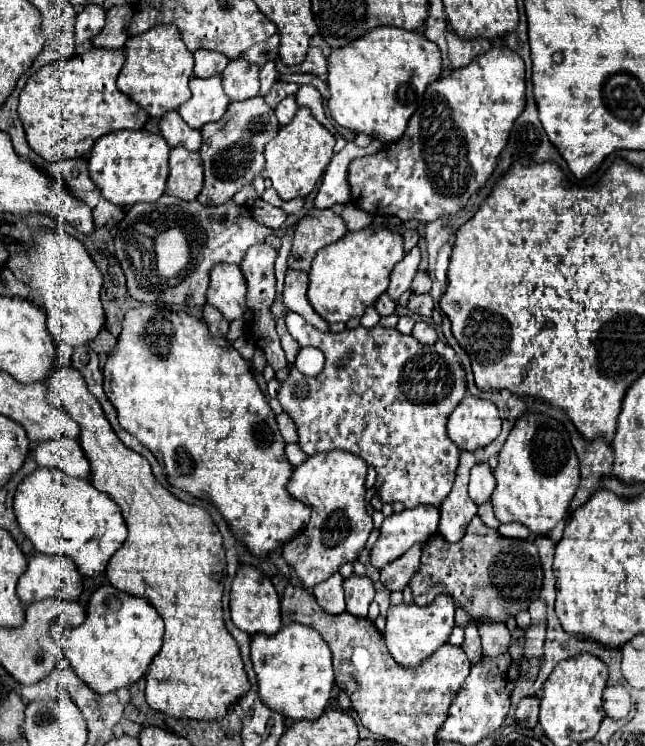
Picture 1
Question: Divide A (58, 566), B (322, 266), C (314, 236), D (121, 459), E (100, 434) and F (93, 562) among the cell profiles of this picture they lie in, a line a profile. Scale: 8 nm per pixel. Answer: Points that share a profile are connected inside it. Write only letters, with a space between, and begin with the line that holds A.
A
B
C
D E
F

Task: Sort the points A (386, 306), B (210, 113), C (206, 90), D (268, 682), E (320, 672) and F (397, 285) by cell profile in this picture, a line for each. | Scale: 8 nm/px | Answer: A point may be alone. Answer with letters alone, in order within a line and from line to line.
A
B C
D E
F

